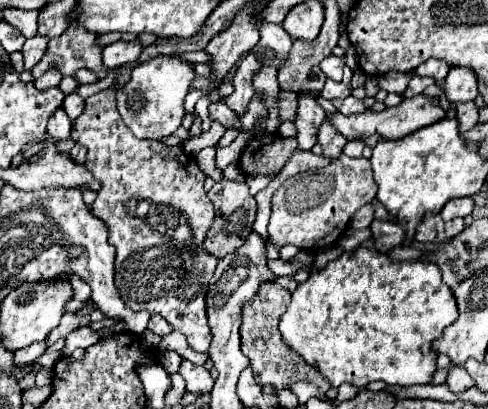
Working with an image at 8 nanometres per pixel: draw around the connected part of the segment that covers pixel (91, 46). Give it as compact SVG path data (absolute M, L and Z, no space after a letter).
M70 23L60 37L50 39L44 59L31 70L34 80L41 77L44 71L54 69L56 63L62 63L62 75L72 75L80 67L86 67L94 71L98 79L104 79L108 75L108 69L102 63L104 47L98 45L96 39L96 33L86 31L78 23Z

